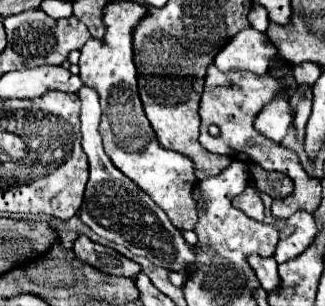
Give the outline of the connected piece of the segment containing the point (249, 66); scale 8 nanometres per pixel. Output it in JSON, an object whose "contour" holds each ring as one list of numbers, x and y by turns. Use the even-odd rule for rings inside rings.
{"contour":[[248,27,234,35,220,49,220,53,214,57,214,63,216,67,220,67,220,71,242,69,260,75,268,71,272,55,276,55,276,47,272,45,272,41,264,33]]}

